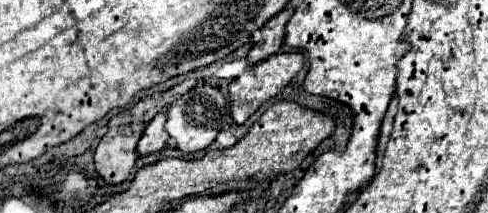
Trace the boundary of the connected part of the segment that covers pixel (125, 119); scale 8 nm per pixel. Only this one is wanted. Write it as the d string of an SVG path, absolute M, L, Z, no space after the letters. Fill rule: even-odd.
M186 78L184 82L180 82L178 86L174 86L172 90L166 90L166 92L154 94L154 96L150 96L150 98L144 98L144 100L140 100L130 112L120 112L118 116L114 116L114 118L110 120L108 132L102 136L102 140L100 140L98 148L96 148L96 154L94 154L96 170L98 170L98 174L106 180L106 184L122 184L122 182L130 176L130 172L132 172L132 168L134 168L134 164L136 164L136 158L138 158L138 154L136 154L136 144L138 144L138 140L142 138L142 134L144 134L148 122L150 122L160 110L168 108L174 100L178 100L182 94L186 94L188 90L192 90L194 86L198 86L200 80L202 80L202 78Z

